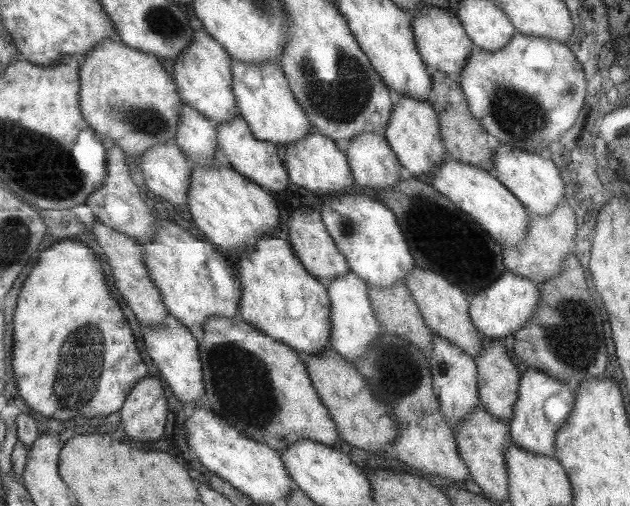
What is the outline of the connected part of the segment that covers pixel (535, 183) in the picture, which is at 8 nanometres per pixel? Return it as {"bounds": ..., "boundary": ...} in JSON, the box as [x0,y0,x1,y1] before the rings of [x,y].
{"bounds":[493,145,566,215],"boundary":[[[496,145],[497,155],[494,156],[493,174],[519,202],[529,214],[550,215],[554,208],[564,202],[566,185],[563,183],[558,166],[543,152],[526,153],[507,145]]]}

